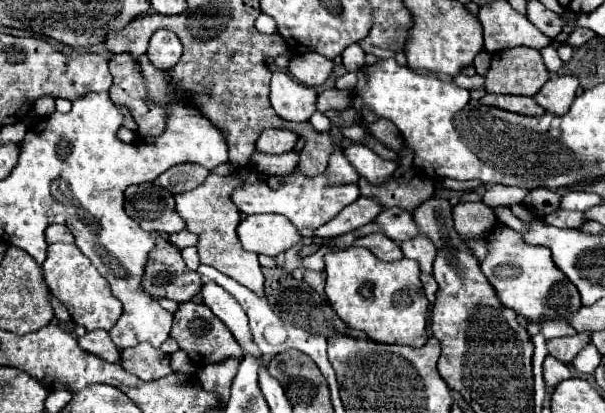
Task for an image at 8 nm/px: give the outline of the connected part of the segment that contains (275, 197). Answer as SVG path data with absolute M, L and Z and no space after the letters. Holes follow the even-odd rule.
M247 165L245 169L235 169L235 173L239 177L243 177L243 181L245 181L231 195L231 201L237 205L237 209L241 213L245 213L245 215L253 215L253 213L281 213L299 229L317 229L317 227L325 225L343 207L351 205L359 197L357 183L331 185L327 173L321 173L317 177L307 177L297 167L291 173L287 173L287 175L279 175L285 181L277 189L271 189L269 183L267 183L267 175L257 171L251 165ZM249 181L253 181L253 183L249 183Z

